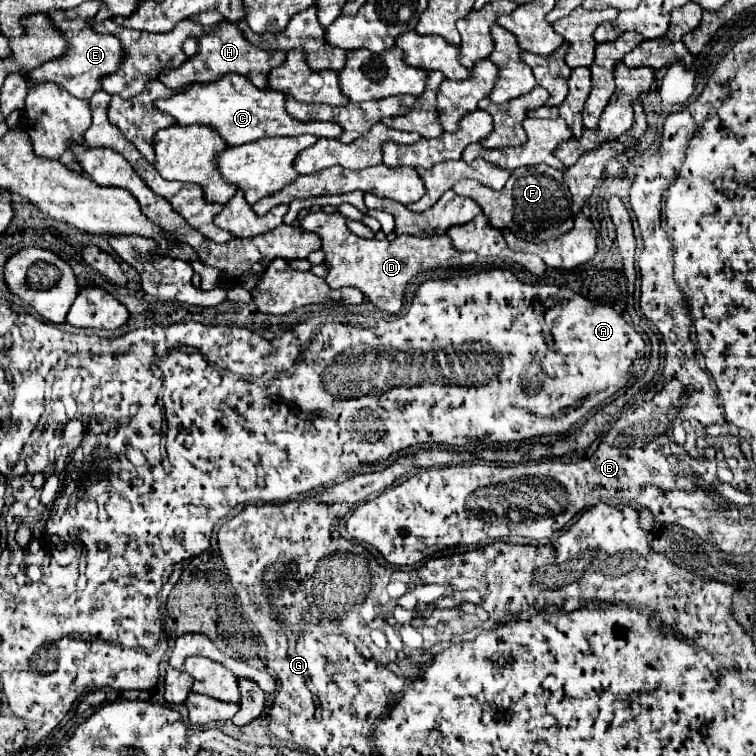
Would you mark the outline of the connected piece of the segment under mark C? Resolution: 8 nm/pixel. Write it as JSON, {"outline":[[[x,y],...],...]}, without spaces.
{"outline":[[[230,73],[212,83],[194,83],[184,95],[174,95],[170,99],[158,99],[156,107],[172,115],[180,125],[210,125],[214,127],[228,145],[244,145],[266,137],[292,137],[292,135],[316,135],[316,137],[334,137],[342,135],[342,127],[334,123],[316,123],[316,121],[296,121],[286,111],[286,97],[280,91],[260,91],[242,75]]]}

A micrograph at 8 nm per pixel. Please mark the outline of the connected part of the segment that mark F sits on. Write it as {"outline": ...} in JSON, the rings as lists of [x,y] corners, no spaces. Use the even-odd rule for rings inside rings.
{"outline":[[[546,165],[522,167],[512,171],[502,191],[490,191],[486,187],[482,189],[480,187],[482,185],[478,185],[476,181],[462,181],[454,187],[454,191],[458,195],[474,197],[484,209],[488,223],[496,229],[510,229],[518,239],[530,243],[544,243],[572,229],[572,221],[574,221],[572,199],[570,199],[570,191],[566,189],[562,171],[556,171],[552,167],[546,169]]]}

